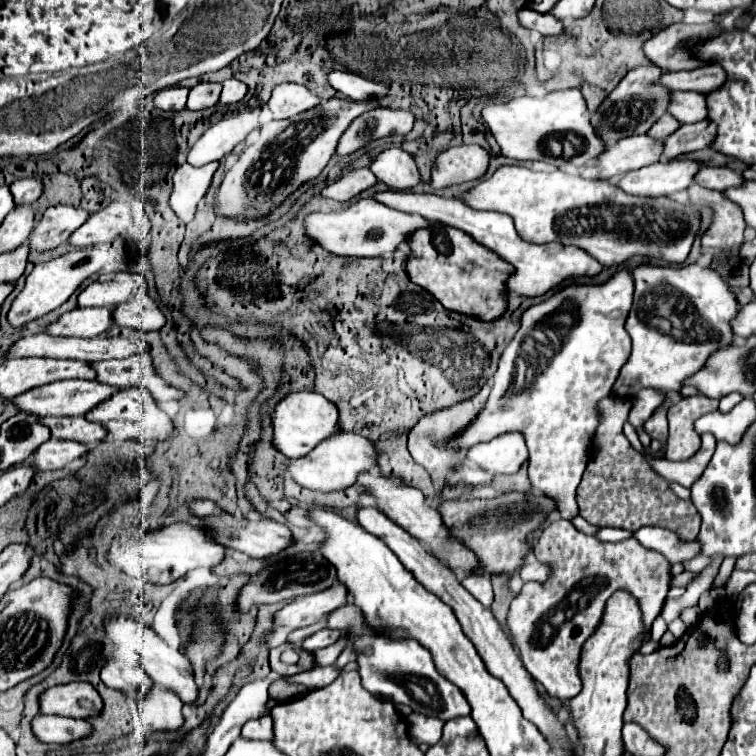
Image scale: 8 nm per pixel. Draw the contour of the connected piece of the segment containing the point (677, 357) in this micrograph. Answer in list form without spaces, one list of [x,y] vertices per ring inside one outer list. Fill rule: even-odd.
[[[639,263],[633,269],[635,301],[629,311],[625,329],[633,341],[631,355],[621,367],[613,385],[617,397],[631,399],[641,387],[679,391],[681,381],[695,373],[705,363],[705,357],[733,341],[729,321],[739,305],[733,291],[725,285],[719,273],[699,263],[685,267],[661,267],[653,263]],[[679,331],[685,337],[673,337]]]

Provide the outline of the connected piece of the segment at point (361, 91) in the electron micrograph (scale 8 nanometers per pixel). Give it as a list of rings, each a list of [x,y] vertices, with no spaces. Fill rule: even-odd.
[[[331,71],[327,75],[327,81],[335,91],[339,91],[339,93],[355,99],[355,101],[359,101],[359,99],[367,101],[367,99],[373,99],[373,97],[385,95],[383,85],[369,81],[369,79],[365,79],[357,73],[351,73],[351,71]]]

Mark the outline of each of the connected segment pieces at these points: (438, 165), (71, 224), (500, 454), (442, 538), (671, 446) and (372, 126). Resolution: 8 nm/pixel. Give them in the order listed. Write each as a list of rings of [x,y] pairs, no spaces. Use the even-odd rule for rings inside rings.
[[[457,145],[441,151],[431,167],[431,185],[443,189],[455,183],[475,181],[485,175],[489,153],[479,145]]]
[[[55,205],[45,209],[29,235],[29,251],[51,251],[61,243],[67,243],[69,235],[87,221],[89,213],[79,207]]]
[[[505,433],[489,443],[481,443],[469,449],[465,461],[493,475],[517,473],[521,463],[527,461],[525,439],[519,433]]]
[[[363,471],[357,475],[357,487],[363,487],[377,503],[377,509],[381,509],[391,521],[395,521],[397,525],[401,525],[407,533],[411,533],[413,537],[417,537],[423,545],[429,547],[429,551],[439,557],[441,561],[445,561],[451,569],[463,569],[465,573],[471,573],[473,569],[477,569],[477,559],[473,557],[473,553],[469,553],[469,549],[465,549],[465,545],[461,545],[459,541],[451,539],[449,529],[445,529],[441,515],[433,509],[425,505],[425,497],[419,489],[409,487],[401,477],[397,475],[381,475],[375,471]]]
[[[691,395],[671,405],[669,417],[669,437],[667,437],[667,459],[669,461],[687,461],[691,459],[699,447],[701,439],[693,429],[693,421],[709,411],[717,409],[719,401],[709,397]]]
[[[379,107],[371,109],[369,113],[357,117],[353,125],[343,133],[339,145],[337,145],[337,155],[349,155],[357,149],[361,149],[367,141],[379,139],[391,133],[409,133],[413,127],[415,115],[411,109],[393,109],[393,107]]]

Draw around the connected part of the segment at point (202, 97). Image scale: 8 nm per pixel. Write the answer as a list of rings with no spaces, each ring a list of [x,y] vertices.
[[[197,83],[195,87],[189,89],[189,99],[187,99],[187,109],[207,109],[217,105],[221,93],[221,83]]]

